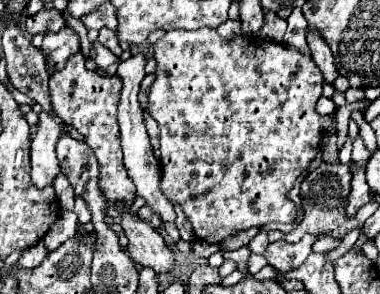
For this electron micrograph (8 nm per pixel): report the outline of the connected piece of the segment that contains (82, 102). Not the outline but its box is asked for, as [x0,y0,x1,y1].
[49,53,137,209]

